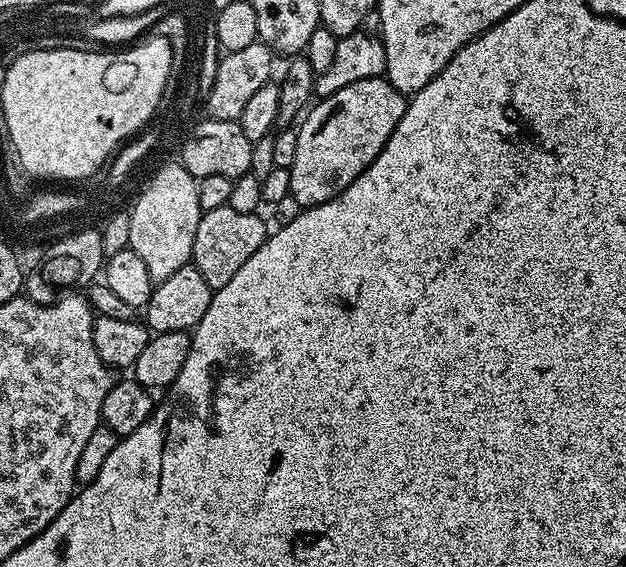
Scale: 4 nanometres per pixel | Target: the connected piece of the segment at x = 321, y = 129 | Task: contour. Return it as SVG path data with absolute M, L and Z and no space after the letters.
M384 77L350 83L350 87L342 87L342 91L317 100L303 114L304 122L296 129L298 155L294 155L290 169L291 200L296 200L300 207L311 207L346 191L378 159L407 109L405 94L399 93Z

